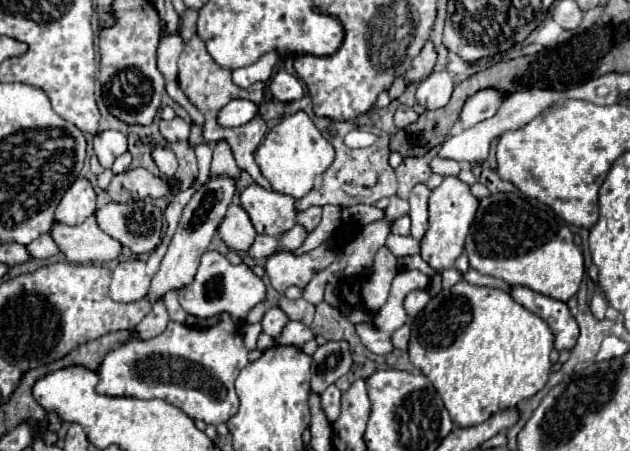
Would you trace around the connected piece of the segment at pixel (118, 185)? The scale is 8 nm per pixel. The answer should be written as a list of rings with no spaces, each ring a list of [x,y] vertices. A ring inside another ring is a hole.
[[[136,168],[114,174],[106,192],[114,202],[130,202],[136,198],[160,198],[170,192],[170,182],[152,176],[144,168]]]

